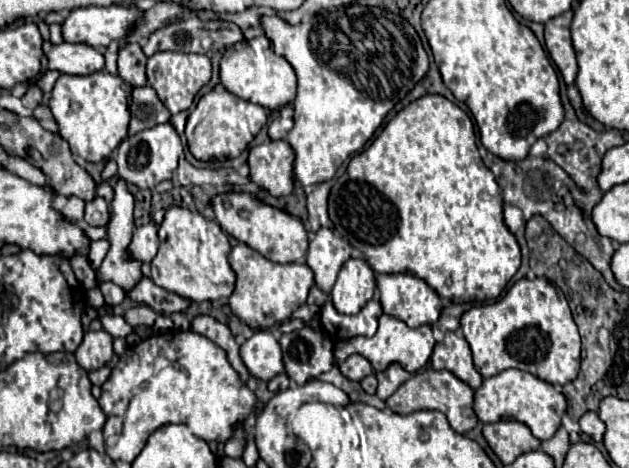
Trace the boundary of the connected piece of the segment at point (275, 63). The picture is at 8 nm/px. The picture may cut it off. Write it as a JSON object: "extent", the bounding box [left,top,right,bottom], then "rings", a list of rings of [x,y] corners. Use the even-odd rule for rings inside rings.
{"extent":[220,36,296,110],"rings":[[[266,36],[242,40],[230,46],[222,54],[220,62],[220,82],[224,88],[238,98],[260,104],[268,110],[278,110],[296,98],[296,74],[290,62],[284,56],[278,56],[272,48],[272,42]]]}

